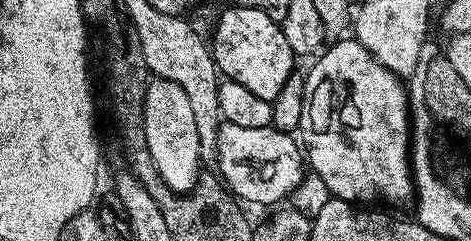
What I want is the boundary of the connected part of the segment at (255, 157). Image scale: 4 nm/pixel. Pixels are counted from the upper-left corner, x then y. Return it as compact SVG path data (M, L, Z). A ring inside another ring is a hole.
M223 122L217 132L215 156L222 181L236 199L244 203L256 202L259 206L274 207L279 204L274 202L292 197L305 175L305 154L300 143L292 135L272 125L265 128L240 128L237 124Z

